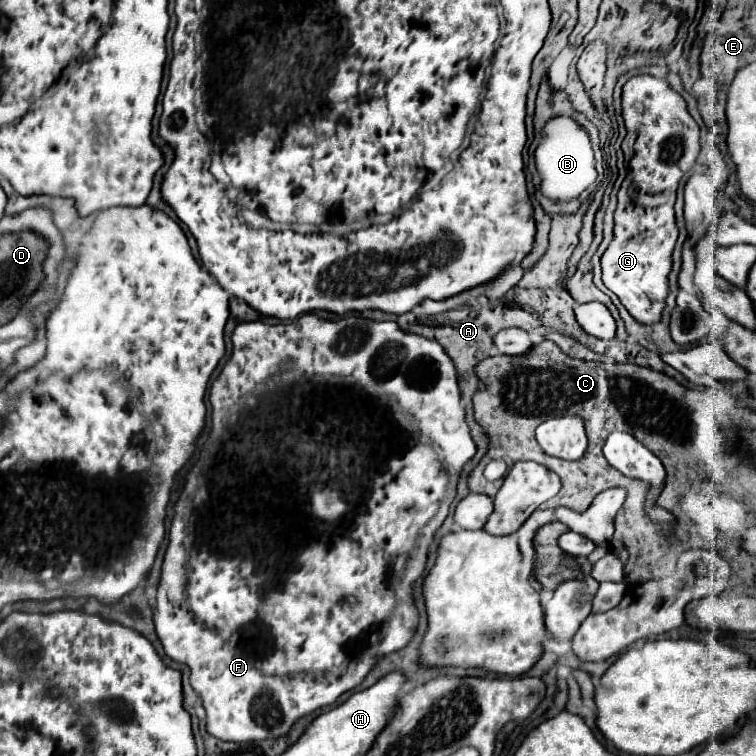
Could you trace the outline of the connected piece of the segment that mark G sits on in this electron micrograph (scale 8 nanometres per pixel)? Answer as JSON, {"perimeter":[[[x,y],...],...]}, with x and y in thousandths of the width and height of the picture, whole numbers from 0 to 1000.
{"perimeter":[[[862,99],[831,104],[823,120],[823,142],[831,173],[823,187],[828,234],[817,253],[812,316],[796,337],[796,372],[820,393],[841,425],[865,427],[878,409],[884,361],[889,356],[886,337],[897,316],[892,287],[894,247],[926,202],[926,168],[913,155],[907,134],[878,104]]]}

